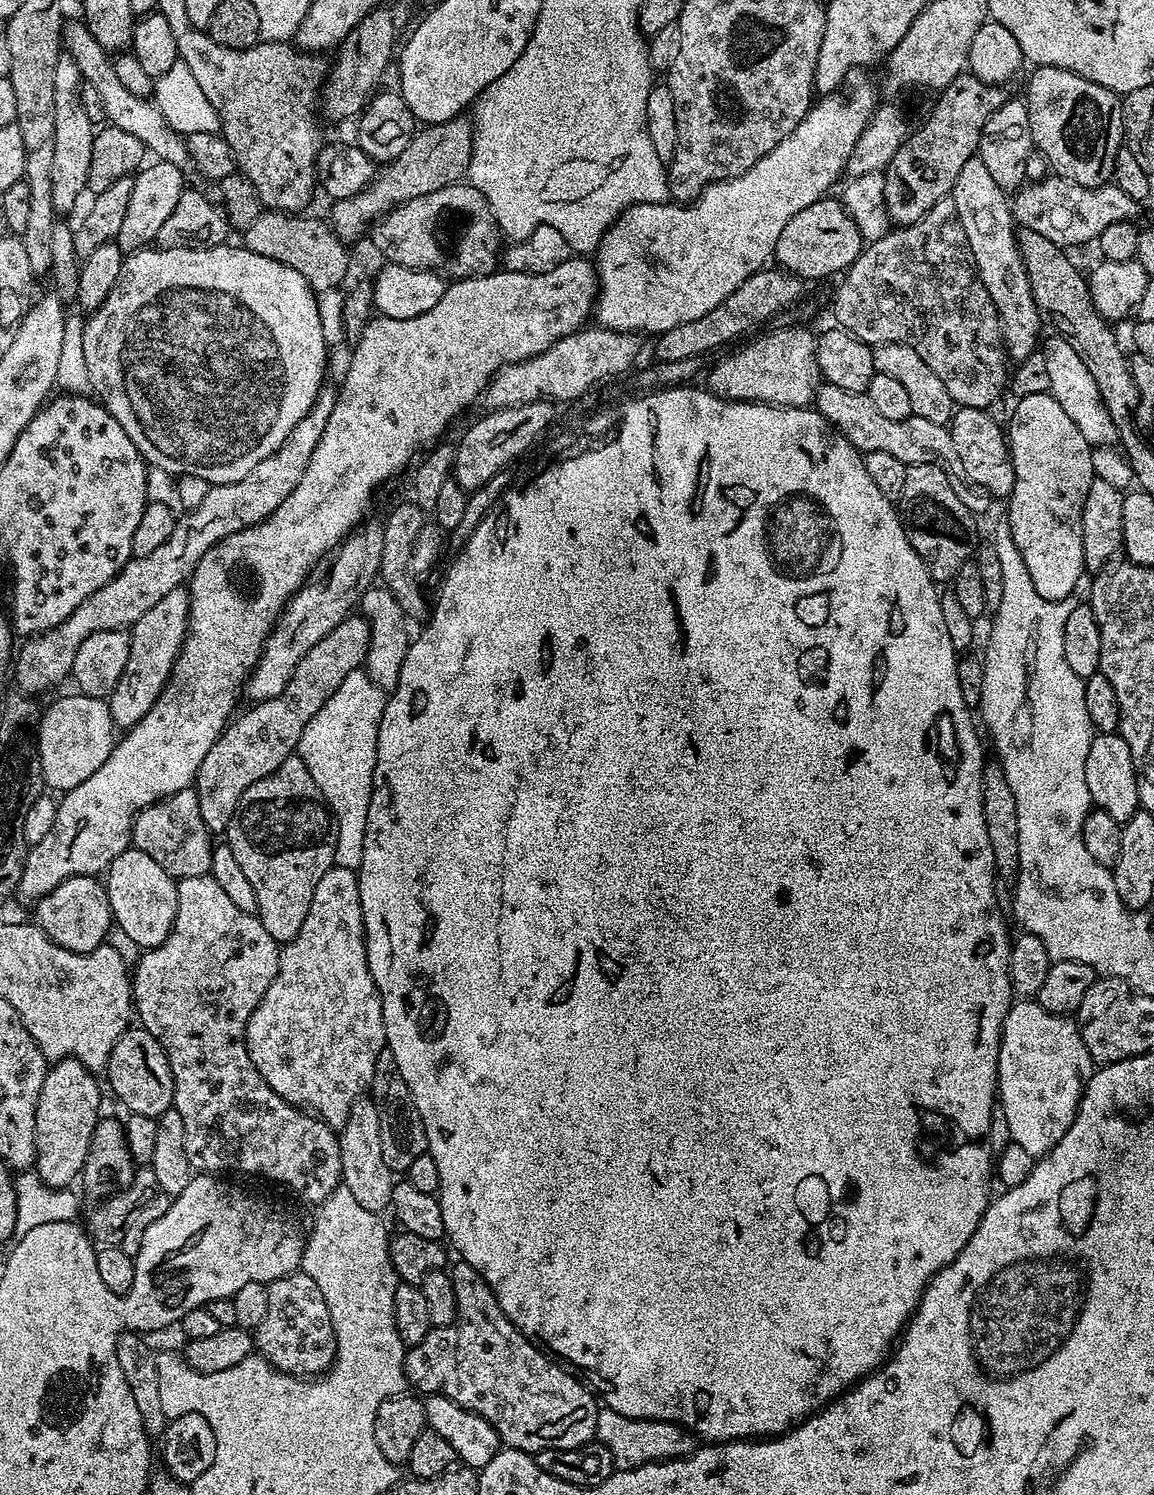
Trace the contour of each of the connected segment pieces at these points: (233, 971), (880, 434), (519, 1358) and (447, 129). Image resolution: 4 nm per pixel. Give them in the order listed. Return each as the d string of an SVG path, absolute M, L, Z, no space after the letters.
M212 875L207 876L195 876L194 878L186 878L180 880L177 883L176 889L178 890L178 914L174 918L174 926L170 930L170 934L166 938L166 942L162 942L162 946L157 948L147 949L141 955L140 959L136 961L134 965L134 971L131 973L132 977L132 998L134 1001L134 1012L138 1017L139 1023L150 1034L154 1034L154 1038L158 1038L158 1042L162 1046L162 1050L166 1054L166 1058L170 1062L170 1070L172 1071L172 1077L174 1078L174 1098L172 1099L173 1105L178 1110L178 1114L182 1114L182 1123L186 1129L186 1158L190 1158L190 1166L197 1173L200 1174L228 1174L224 1172L245 1172L248 1176L265 1176L268 1180L273 1180L276 1184L285 1184L292 1192L297 1192L306 1203L312 1204L311 1206L319 1206L322 1201L327 1198L332 1191L341 1187L342 1181L340 1178L340 1171L342 1170L342 1158L340 1157L340 1137L334 1131L329 1124L322 1122L318 1116L312 1115L311 1112L305 1112L303 1108L295 1108L290 1102L283 1100L278 1094L274 1094L274 1090L270 1090L270 1086L266 1086L266 1082L262 1078L262 1074L258 1074L258 1070L254 1066L254 1062L250 1058L248 1053L248 1047L244 1041L244 1031L248 1029L248 1023L250 1018L254 1014L254 1010L258 1006L258 1002L262 1002L262 998L266 994L266 990L270 990L270 982L274 982L274 978L278 974L278 968L280 966L280 949L281 945L276 943L274 938L270 938L270 934L266 934L266 926L262 926L259 915L251 912L243 912L238 910L238 906L234 906L234 902L230 902L230 897L222 891L222 886L218 886L218 882L214 882Z
M827 382L821 383L816 389L814 408L862 454L882 450L885 454L894 454L894 458L898 458L906 465L938 466L944 471L946 478L950 478L954 494L958 494L958 498L962 498L962 502L974 514L981 514L980 512L986 511L991 504L994 504L994 497L986 490L986 486L973 484L972 479L966 474L966 469L962 467L962 462L958 458L958 450L954 450L952 433L945 425L929 422L926 418L914 415L902 418L902 422L894 422L891 418L878 414L878 409L870 403L867 394L842 390L842 386L834 386Z
M463 1262L457 1263L457 1265L457 1268L454 1270L451 1269L450 1272L452 1285L454 1286L454 1298L456 1299L456 1317L452 1324L448 1324L445 1328L432 1327L420 1342L411 1345L405 1351L404 1372L408 1375L409 1385L417 1393L445 1396L454 1402L458 1402L458 1406L462 1406L466 1410L470 1410L474 1414L486 1418L486 1422L490 1422L490 1426L494 1426L494 1430L499 1434L501 1445L516 1448L519 1452L534 1454L538 1450L546 1450L547 1448L577 1448L578 1446L589 1443L595 1437L598 1427L598 1411L596 1412L596 1404L598 1408L597 1397L569 1369L561 1366L553 1357L541 1351L533 1341L522 1335L513 1326L510 1318L506 1318L502 1306L498 1306L498 1298L494 1298L490 1286L482 1278L482 1274L478 1274L478 1270L474 1270L474 1266Z
M467 115L455 116L441 124L429 124L421 127L412 137L410 146L402 150L397 160L385 163L376 173L376 177L358 194L345 200L335 201L331 206L330 227L341 240L353 242L362 237L391 208L410 202L422 194L434 194L446 186L465 179L470 158L472 157L472 134L474 124Z

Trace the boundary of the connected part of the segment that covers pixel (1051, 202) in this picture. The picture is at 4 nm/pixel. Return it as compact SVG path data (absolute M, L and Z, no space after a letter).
M1048 174L1045 180L1040 180L1037 184L1025 183L1015 196L1011 201L1015 223L1020 228L1034 230L1034 234L1042 234L1042 238L1050 238L1050 242L1061 246L1099 241L1106 226L1114 226L1114 222L1137 219L1138 202L1115 182L1106 183L1100 188L1087 188L1078 186L1078 182L1073 180Z

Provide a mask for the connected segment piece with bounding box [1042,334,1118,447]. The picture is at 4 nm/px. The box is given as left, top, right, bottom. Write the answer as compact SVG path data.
M1052 334L1047 341L1045 339L1042 351L1046 358L1046 374L1050 379L1049 395L1059 402L1062 410L1069 415L1070 420L1078 427L1088 444L1093 447L1113 445L1118 438L1117 428L1110 418L1109 411L1106 410L1097 382L1091 377L1090 370L1083 365L1082 358L1078 357L1070 344L1059 334Z

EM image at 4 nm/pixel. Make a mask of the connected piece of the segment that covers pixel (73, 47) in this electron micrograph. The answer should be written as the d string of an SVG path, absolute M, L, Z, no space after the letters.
M65 19L62 44L67 55L72 56L74 62L78 62L81 81L87 87L89 84L96 91L96 96L100 99L101 106L104 107L104 116L108 119L105 121L111 127L126 130L126 134L134 134L134 138L138 138L138 142L142 142L151 155L153 152L156 160L170 162L170 166L178 166L178 170L182 170L185 174L193 171L194 165L188 153L187 139L172 129L170 122L166 122L166 118L162 118L162 110L158 110L158 106L151 99L138 94L130 94L130 90L122 86L118 74L114 74L113 57L105 48L98 46L98 38L90 34L83 19Z

